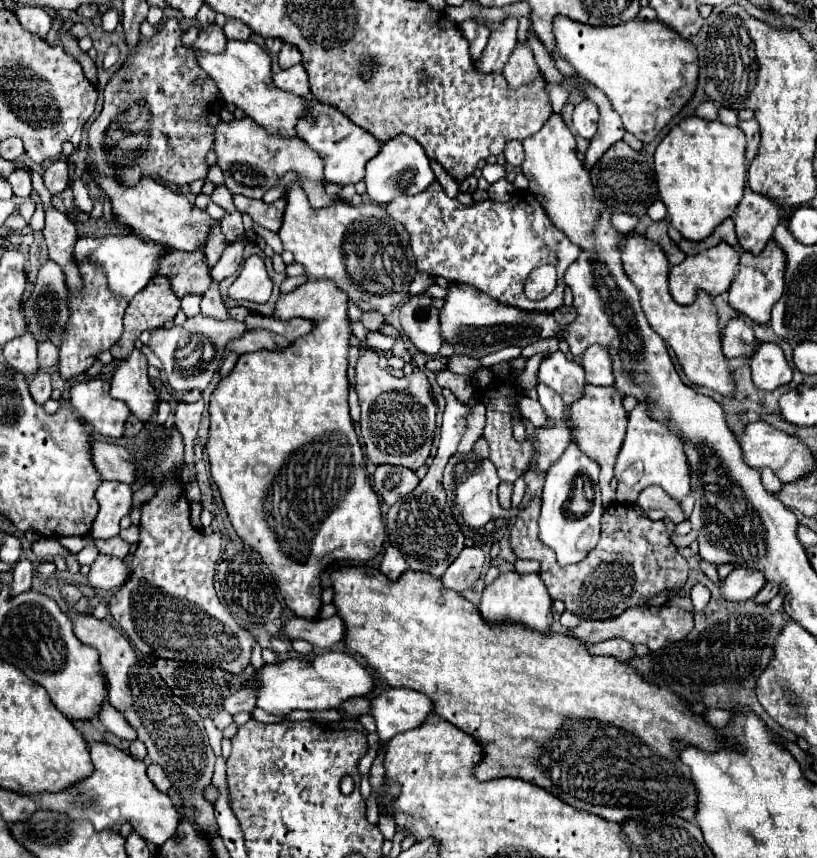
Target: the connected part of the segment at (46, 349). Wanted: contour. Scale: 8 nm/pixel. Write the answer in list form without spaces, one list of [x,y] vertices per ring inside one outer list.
[[[42,342],[40,350],[38,350],[38,358],[40,358],[40,368],[52,368],[58,366],[58,348],[52,342]]]

